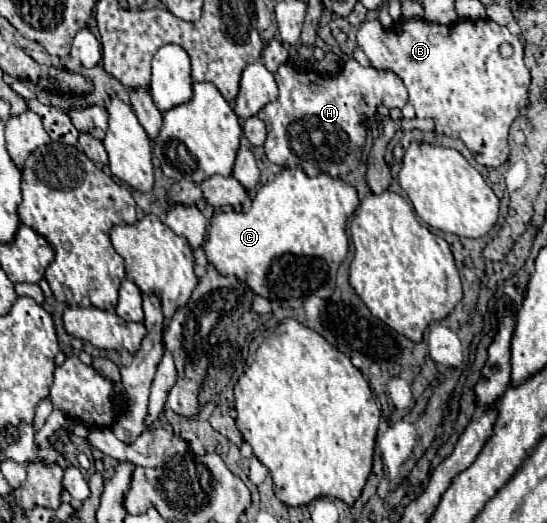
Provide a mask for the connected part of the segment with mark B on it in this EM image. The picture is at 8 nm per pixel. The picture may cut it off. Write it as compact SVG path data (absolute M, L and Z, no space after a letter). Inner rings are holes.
M367 19L357 31L357 45L367 55L375 69L391 69L397 73L409 89L409 103L419 119L433 119L435 133L461 139L473 153L475 161L485 167L499 167L509 157L509 127L517 119L523 107L529 105L531 73L523 63L523 45L509 33L507 27L497 25L491 19L461 19L449 25L431 23L425 19L399 19L397 29L385 29L379 19ZM509 43L513 47L511 57L503 57L499 47Z

